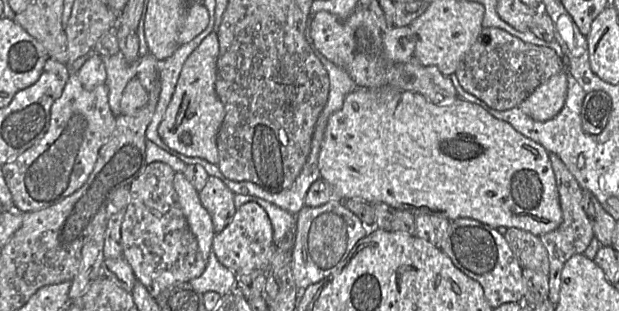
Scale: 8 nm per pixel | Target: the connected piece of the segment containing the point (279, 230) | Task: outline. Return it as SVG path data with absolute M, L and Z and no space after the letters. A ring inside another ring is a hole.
M242 194L234 195L236 209L248 202L259 204L267 213L273 228L273 241L275 245L281 242L285 235L295 229L295 215L279 208L278 206L256 196Z

